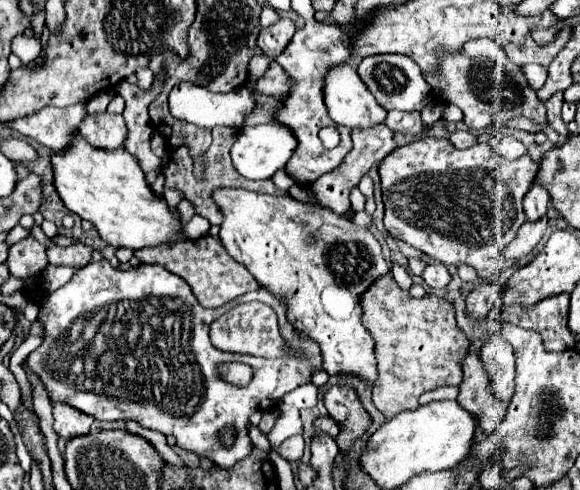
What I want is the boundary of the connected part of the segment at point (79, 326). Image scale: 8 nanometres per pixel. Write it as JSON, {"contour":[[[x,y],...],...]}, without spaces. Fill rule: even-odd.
{"contour":[[[101,259],[101,261],[97,261],[97,263],[89,263],[87,267],[79,269],[79,271],[71,277],[71,281],[69,281],[67,285],[63,285],[63,287],[57,289],[55,293],[49,293],[45,305],[41,305],[41,309],[39,309],[37,321],[43,325],[43,331],[45,331],[43,343],[41,343],[35,351],[31,351],[31,353],[27,355],[25,363],[27,363],[27,369],[33,371],[33,373],[41,379],[41,383],[43,383],[43,387],[45,387],[45,391],[47,391],[51,403],[57,403],[57,401],[59,401],[59,403],[67,403],[67,405],[71,405],[73,409],[79,409],[81,413],[89,413],[91,417],[95,417],[95,419],[99,419],[99,421],[119,421],[119,419],[125,421],[125,419],[133,419],[133,421],[137,421],[141,427],[161,431],[163,435],[175,435],[175,437],[177,437],[177,445],[179,445],[181,449],[193,451],[193,453],[197,453],[199,457],[209,457],[215,465],[219,465],[219,467],[223,467],[223,469],[231,469],[239,459],[243,459],[245,455],[249,455],[251,449],[253,449],[251,439],[249,439],[249,435],[247,435],[249,415],[255,413],[255,411],[259,409],[259,406],[268,406],[268,409],[269,407],[270,409],[275,408],[279,399],[281,399],[285,393],[293,391],[293,389],[299,387],[299,385],[311,383],[313,373],[319,371],[319,369],[323,369],[323,357],[321,357],[321,353],[319,353],[319,345],[315,345],[315,341],[311,341],[309,337],[307,337],[307,339],[301,337],[301,335],[295,331],[295,327],[287,321],[287,309],[283,309],[283,301],[279,301],[275,295],[271,295],[271,293],[267,293],[265,289],[259,287],[257,291],[249,291],[249,293],[245,293],[245,295],[233,299],[231,303],[221,305],[219,309],[203,309],[203,307],[199,305],[199,301],[195,299],[191,287],[189,287],[181,277],[169,273],[169,271],[163,269],[161,265],[139,265],[137,269],[121,271],[121,269],[113,269],[113,267],[109,265],[107,259]],[[245,301],[263,301],[263,303],[271,305],[271,307],[275,309],[275,313],[277,313],[281,337],[283,337],[291,347],[293,347],[293,345],[295,345],[295,347],[301,347],[301,349],[307,353],[307,359],[305,359],[305,361],[297,361],[297,359],[293,359],[293,357],[289,357],[289,359],[257,359],[257,357],[251,357],[251,355],[223,353],[223,351],[215,349],[215,347],[211,345],[211,341],[209,341],[209,325],[211,325],[223,311],[229,311],[231,307],[235,307],[235,305],[239,305],[239,303],[245,303]],[[87,347],[103,347],[103,351],[97,355],[97,361],[95,361],[95,363],[87,361]],[[231,361],[249,363],[249,367],[255,367],[255,375],[253,375],[253,379],[251,379],[249,385],[237,387],[237,385],[229,385],[229,383],[223,381],[223,377],[221,377],[221,373],[219,373],[219,365],[221,365],[221,363],[231,363]],[[227,427],[235,427],[235,445],[229,445],[229,447],[221,443],[221,433],[223,433]]]}

